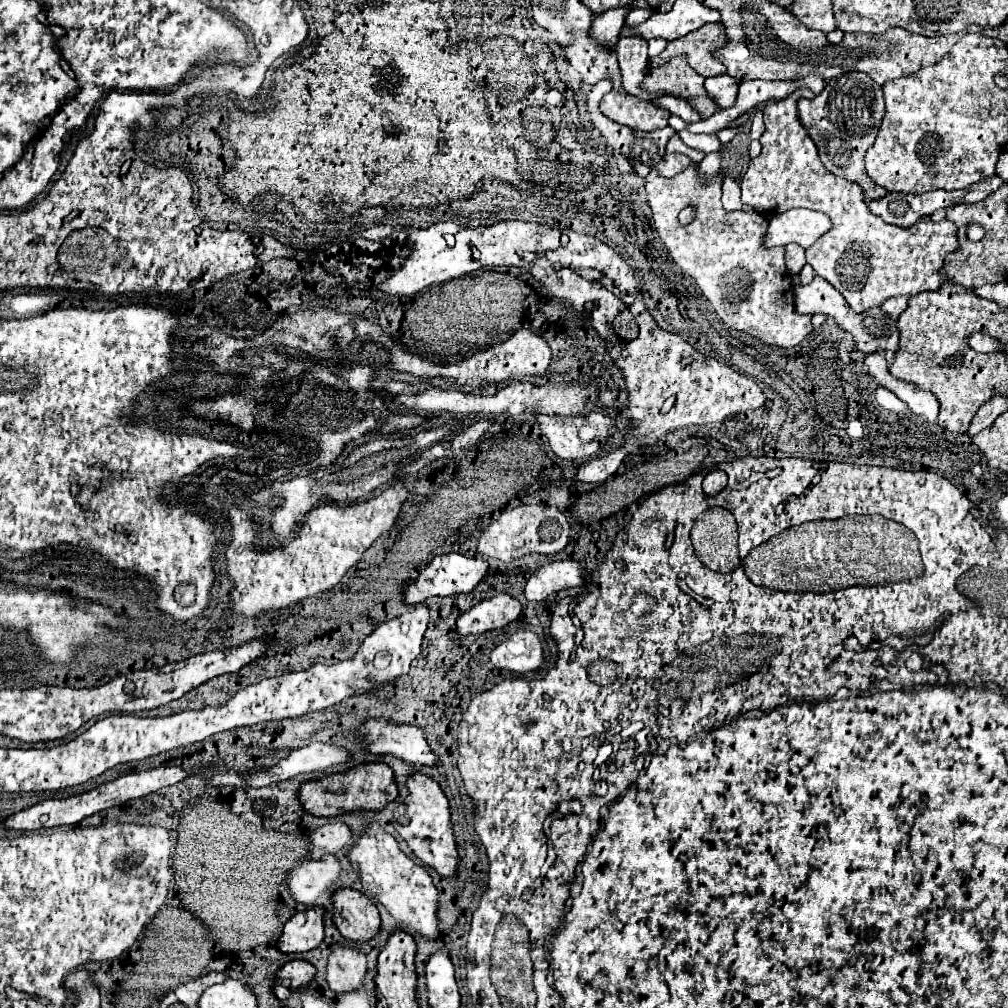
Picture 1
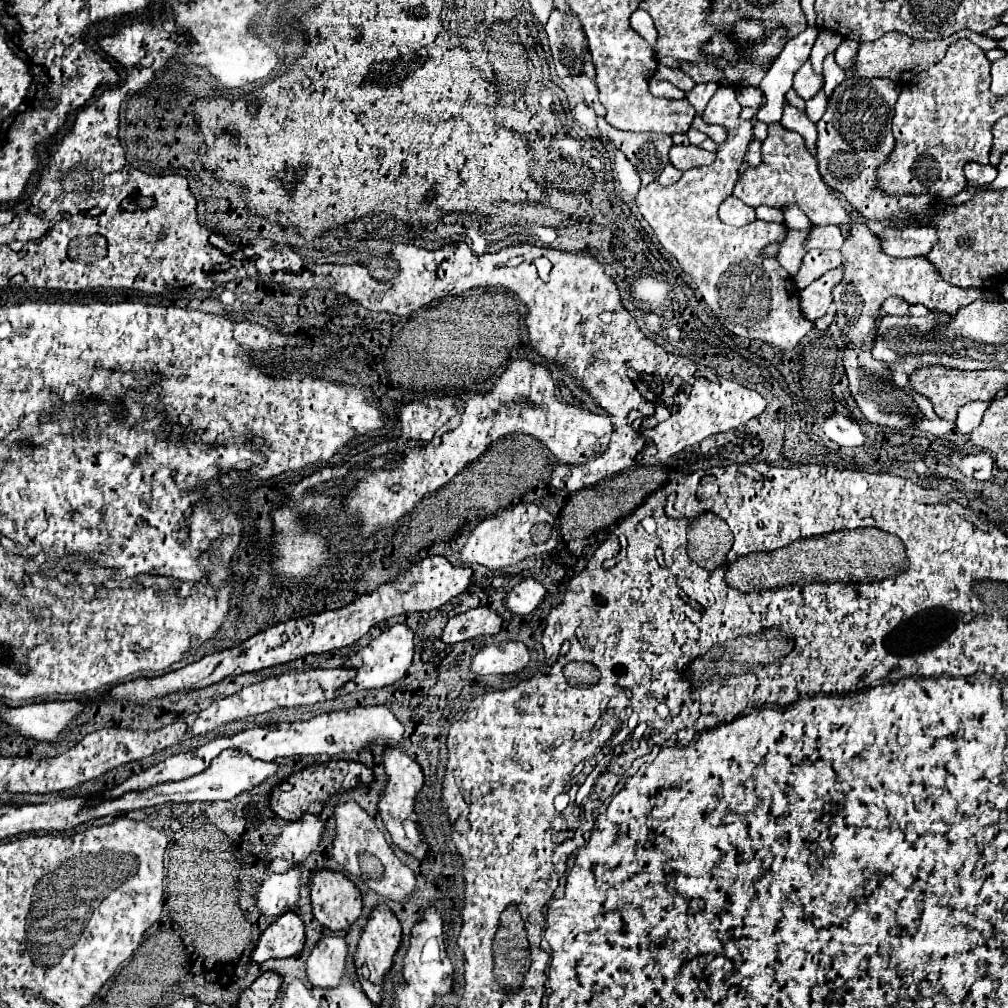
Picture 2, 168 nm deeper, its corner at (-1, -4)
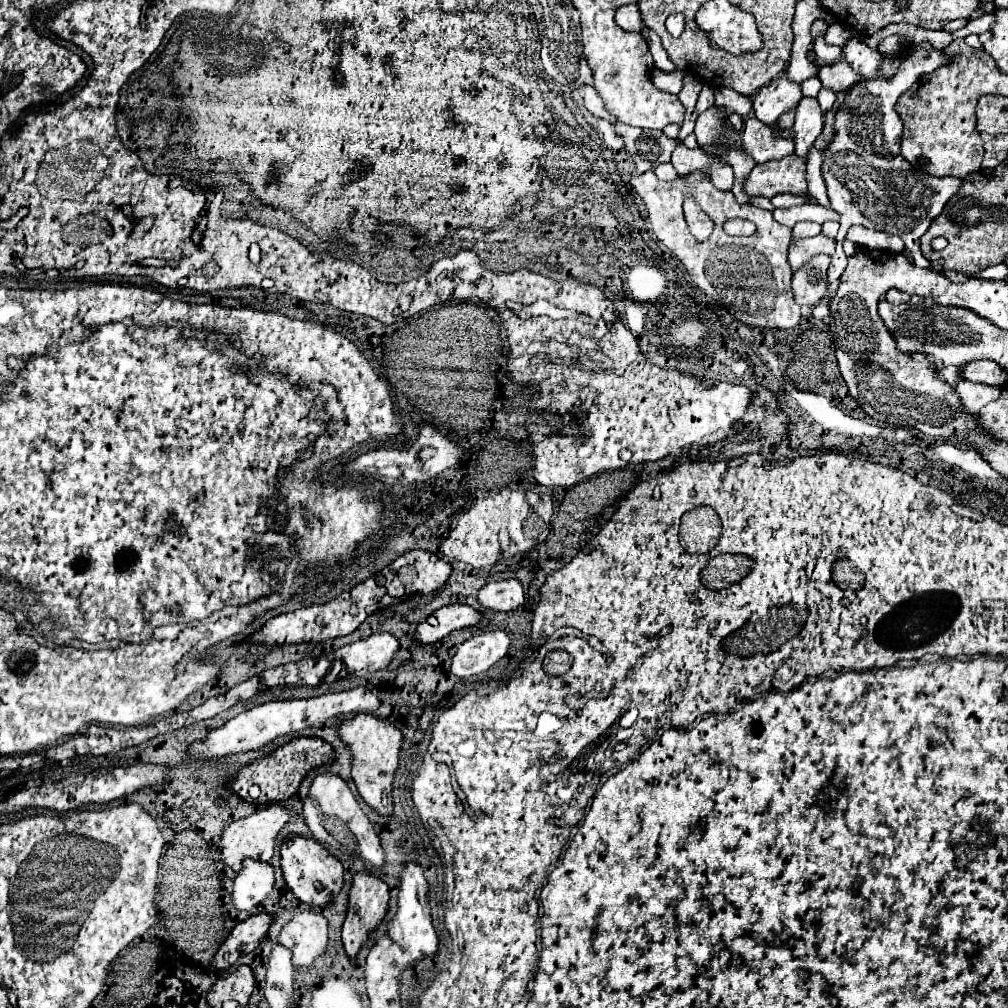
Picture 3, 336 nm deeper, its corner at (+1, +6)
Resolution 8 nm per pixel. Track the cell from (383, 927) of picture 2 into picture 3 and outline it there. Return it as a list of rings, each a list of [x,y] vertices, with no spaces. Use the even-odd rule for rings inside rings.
[[[358,871],[352,877],[348,895],[348,911],[342,925],[342,943],[354,959],[366,935],[384,919],[388,909],[388,885],[368,871]]]

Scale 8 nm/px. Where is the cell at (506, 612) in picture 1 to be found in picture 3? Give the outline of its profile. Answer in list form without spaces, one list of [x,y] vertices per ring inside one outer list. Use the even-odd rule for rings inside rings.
[[[448,605],[448,607],[442,607],[442,609],[434,611],[424,623],[416,625],[414,641],[422,643],[422,645],[436,643],[442,637],[446,637],[448,633],[456,631],[456,629],[476,625],[480,621],[480,617],[482,615],[476,609],[472,609],[470,605]]]

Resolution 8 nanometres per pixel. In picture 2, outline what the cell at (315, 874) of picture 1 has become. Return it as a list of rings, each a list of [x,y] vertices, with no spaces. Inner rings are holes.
[[[296,865],[286,873],[270,875],[258,893],[258,907],[266,915],[284,915],[300,899],[300,875],[302,867]]]

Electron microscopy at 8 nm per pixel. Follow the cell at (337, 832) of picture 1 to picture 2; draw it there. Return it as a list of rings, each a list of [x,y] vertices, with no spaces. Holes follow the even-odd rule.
[[[304,815],[302,819],[288,823],[280,837],[270,843],[270,855],[266,864],[275,873],[284,873],[296,863],[308,859],[320,849],[326,825],[316,815]]]

